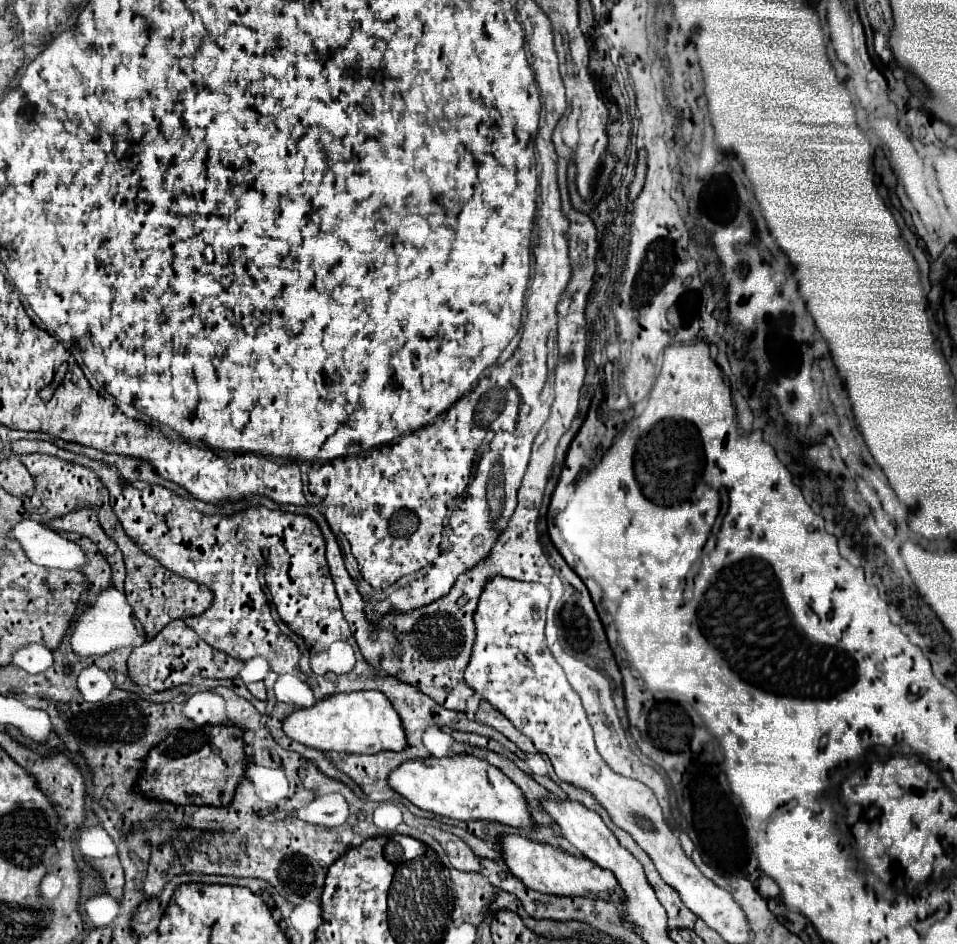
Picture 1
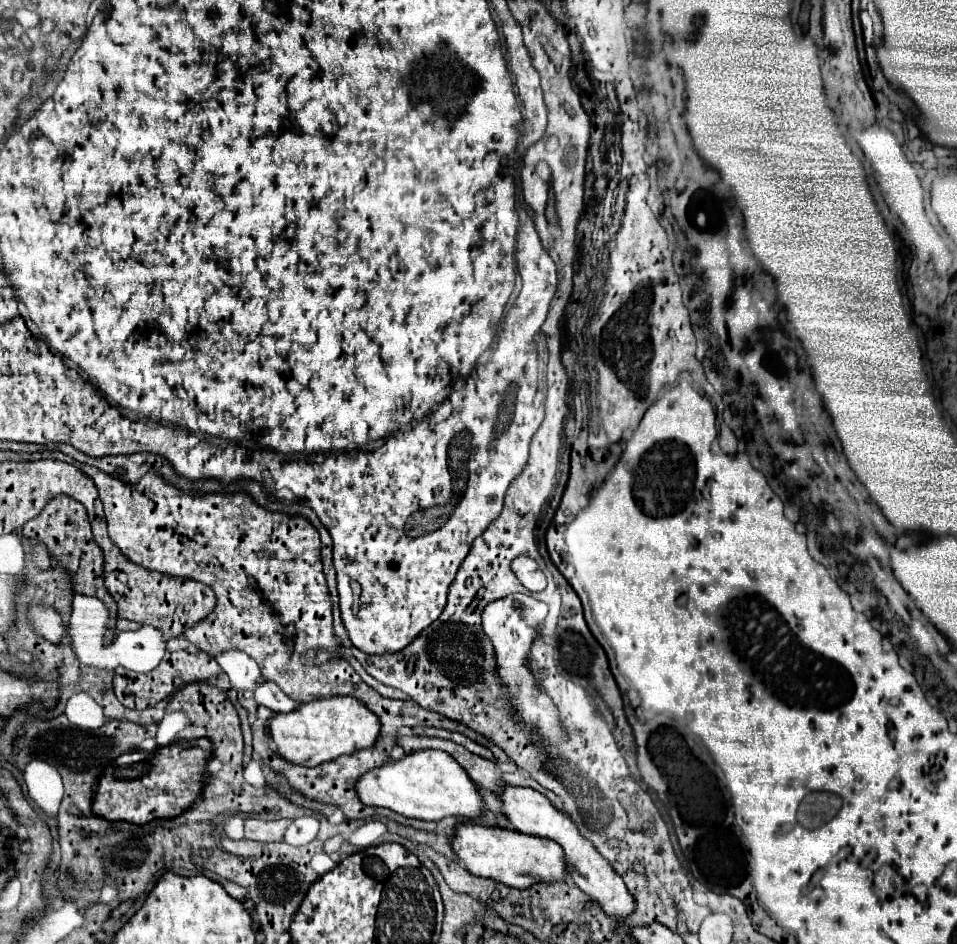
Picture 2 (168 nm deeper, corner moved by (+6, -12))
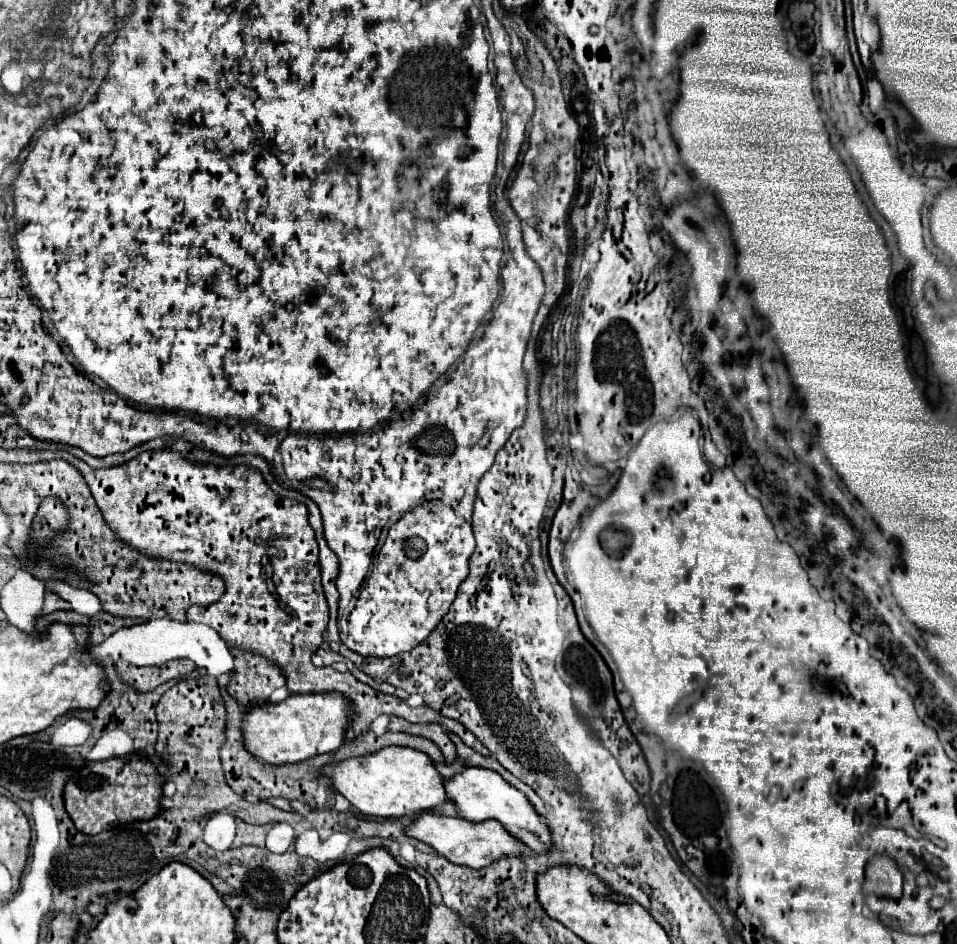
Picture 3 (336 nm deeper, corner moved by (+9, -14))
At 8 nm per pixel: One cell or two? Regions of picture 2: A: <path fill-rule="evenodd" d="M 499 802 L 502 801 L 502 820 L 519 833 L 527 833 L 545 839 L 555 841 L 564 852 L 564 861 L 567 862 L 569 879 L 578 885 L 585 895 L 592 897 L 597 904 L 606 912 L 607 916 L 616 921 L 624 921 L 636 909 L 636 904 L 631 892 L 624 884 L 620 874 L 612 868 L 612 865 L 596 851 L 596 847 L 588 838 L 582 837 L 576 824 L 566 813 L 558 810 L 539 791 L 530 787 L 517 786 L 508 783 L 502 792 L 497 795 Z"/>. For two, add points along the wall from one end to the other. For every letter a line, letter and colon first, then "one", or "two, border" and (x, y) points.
A: one

